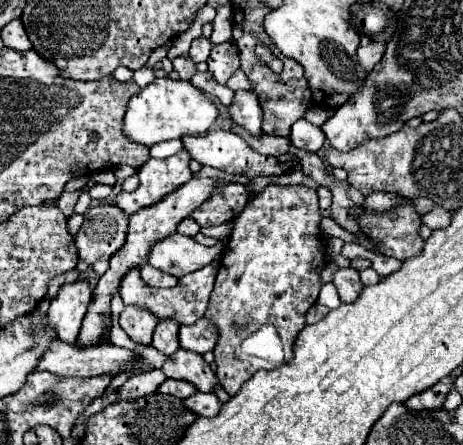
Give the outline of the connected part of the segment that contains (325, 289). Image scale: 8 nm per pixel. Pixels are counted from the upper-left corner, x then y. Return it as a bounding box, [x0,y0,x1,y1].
[318,283,342,309]

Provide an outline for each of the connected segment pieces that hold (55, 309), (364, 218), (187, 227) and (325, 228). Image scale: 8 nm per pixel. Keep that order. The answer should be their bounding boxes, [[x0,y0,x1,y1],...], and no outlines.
[[48,281,92,345],[358,195,424,261],[178,217,200,237],[320,216,357,242]]

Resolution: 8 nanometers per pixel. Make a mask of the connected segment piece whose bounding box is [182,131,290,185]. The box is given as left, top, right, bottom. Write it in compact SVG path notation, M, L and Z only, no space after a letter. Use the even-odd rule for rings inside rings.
M208 131L204 135L184 135L182 143L184 149L190 153L190 157L196 159L198 163L226 173L242 173L250 177L250 185L256 175L282 175L290 167L290 163L278 163L276 157L266 157L256 153L252 147L246 145L246 141L240 135L232 131Z

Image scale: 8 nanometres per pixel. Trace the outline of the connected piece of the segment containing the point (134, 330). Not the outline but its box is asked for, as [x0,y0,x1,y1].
[120,305,158,345]

